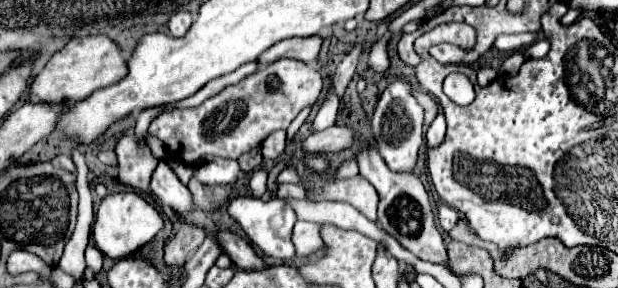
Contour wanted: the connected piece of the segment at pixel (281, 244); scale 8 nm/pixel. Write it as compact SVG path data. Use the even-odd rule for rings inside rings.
M237 197L237 199L231 199L227 211L243 227L249 241L259 251L263 251L263 255L279 259L279 261L291 261L295 257L291 233L293 233L293 225L297 223L297 213L293 211L293 207L289 203L285 203L283 199L271 199L265 203L261 199L253 199L253 197Z

